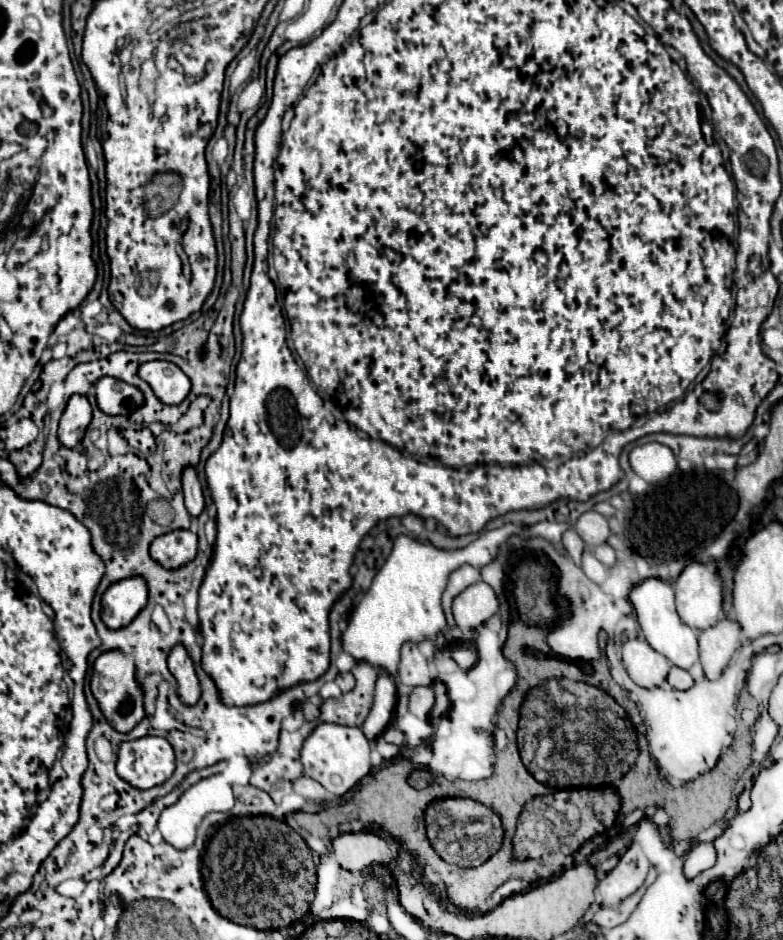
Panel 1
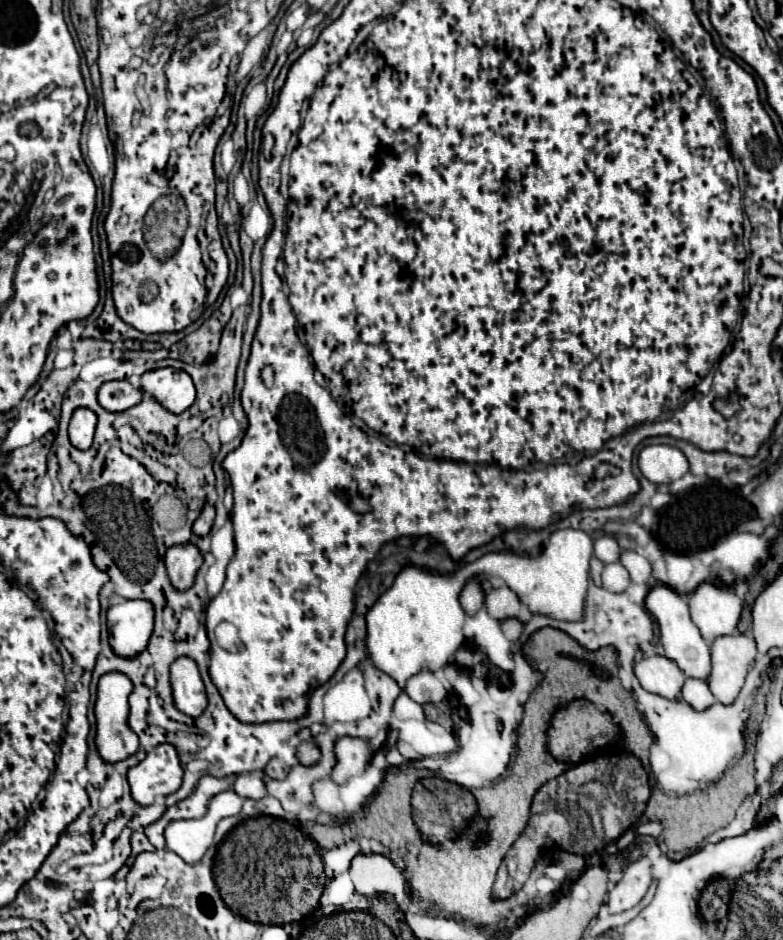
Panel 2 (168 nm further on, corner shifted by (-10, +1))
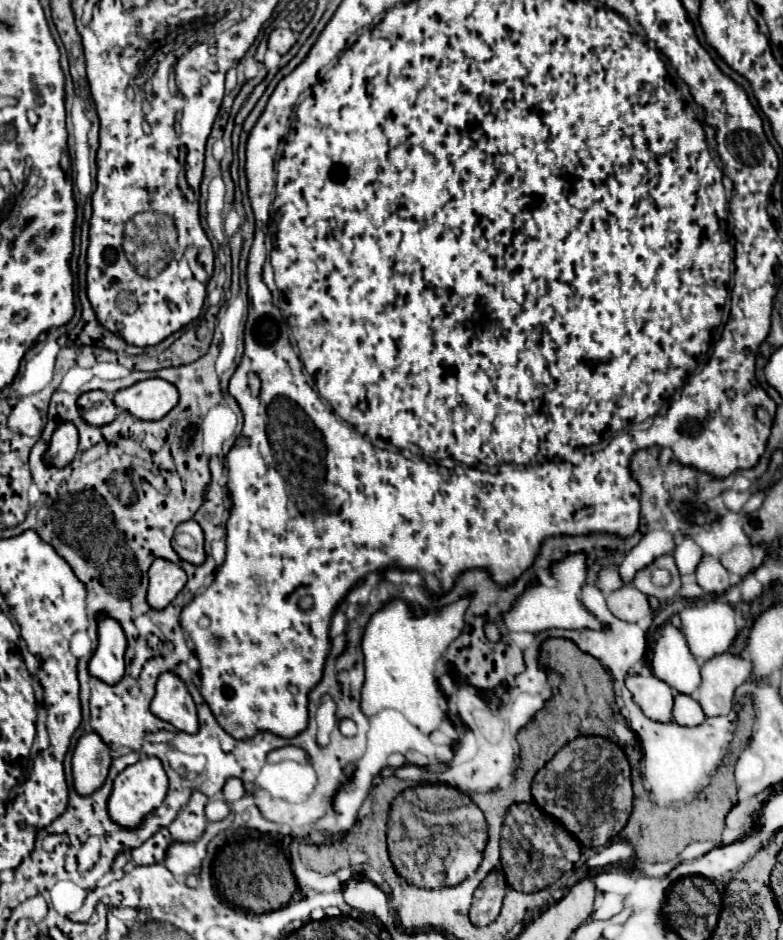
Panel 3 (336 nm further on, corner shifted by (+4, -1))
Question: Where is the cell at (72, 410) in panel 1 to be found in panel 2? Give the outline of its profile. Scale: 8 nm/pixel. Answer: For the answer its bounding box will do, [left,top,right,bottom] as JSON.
[68,407,96,451]

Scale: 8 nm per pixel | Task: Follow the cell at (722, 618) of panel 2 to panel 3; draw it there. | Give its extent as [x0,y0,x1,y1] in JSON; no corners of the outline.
[680,601,738,661]

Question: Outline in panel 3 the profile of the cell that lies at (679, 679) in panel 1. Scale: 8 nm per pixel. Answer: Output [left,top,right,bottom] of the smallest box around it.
[674,695,706,727]

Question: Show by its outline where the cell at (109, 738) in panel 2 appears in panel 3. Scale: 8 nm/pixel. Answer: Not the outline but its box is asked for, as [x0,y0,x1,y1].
[72,733,110,795]

